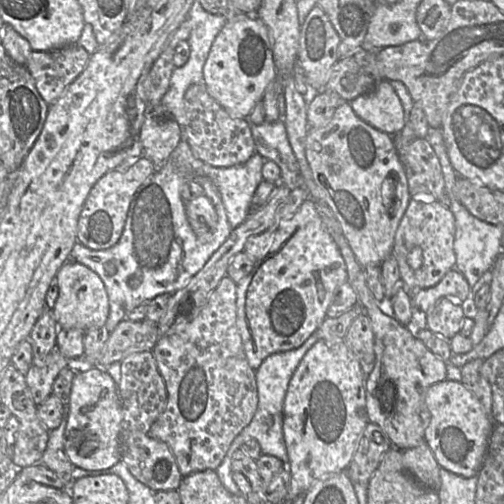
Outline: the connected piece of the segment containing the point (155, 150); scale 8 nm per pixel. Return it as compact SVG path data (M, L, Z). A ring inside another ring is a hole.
M150 113L145 115L139 138L143 156L155 166L164 164L181 141L181 127L172 118L160 119Z

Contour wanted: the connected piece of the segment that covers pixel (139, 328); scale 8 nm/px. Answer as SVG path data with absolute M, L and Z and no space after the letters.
M125 318L110 333L95 367L105 369L113 363L120 363L130 354L152 352L159 336L157 323L147 318L138 322Z

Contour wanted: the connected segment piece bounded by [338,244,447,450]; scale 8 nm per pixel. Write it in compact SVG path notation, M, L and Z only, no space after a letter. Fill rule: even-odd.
M349 244L338 248L346 264L347 281L370 319L374 334L375 364L365 383L366 414L370 422L380 426L387 434L393 447L399 450L416 447L425 442L425 430L430 420L425 404L426 392L433 384L447 379L446 362L433 354L408 327L378 308L366 284L364 269Z

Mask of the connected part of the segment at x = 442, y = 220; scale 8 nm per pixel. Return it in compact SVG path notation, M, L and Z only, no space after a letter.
M416 195L411 198L394 238L393 255L407 293L435 286L456 267L454 215L438 200L424 197L428 196Z

